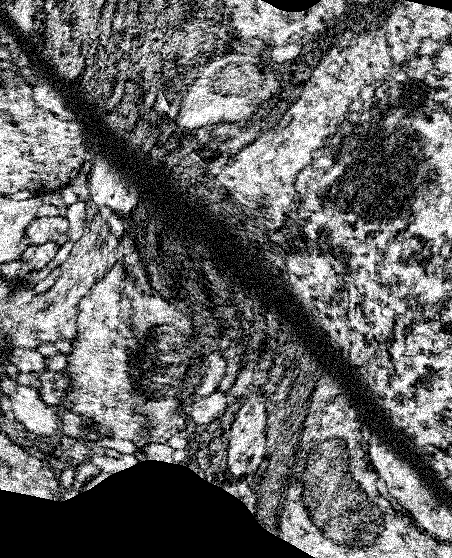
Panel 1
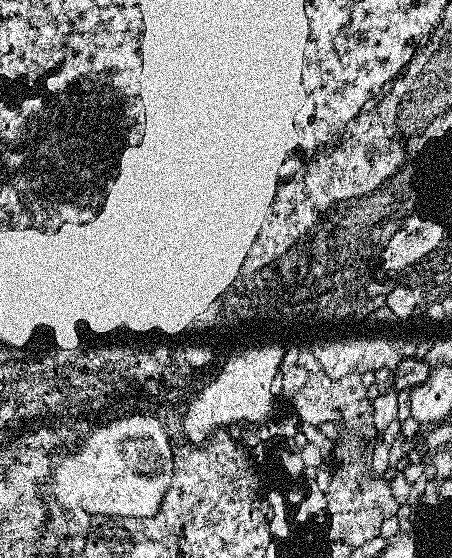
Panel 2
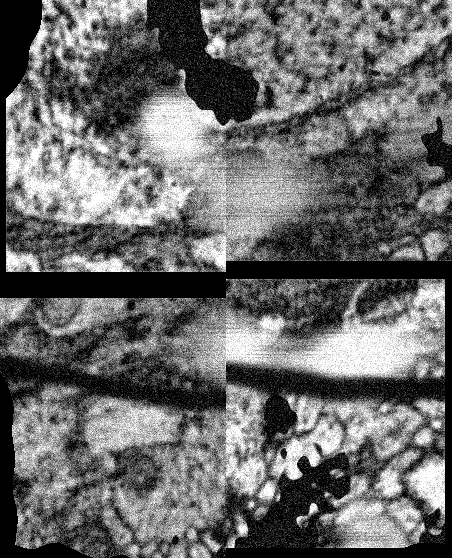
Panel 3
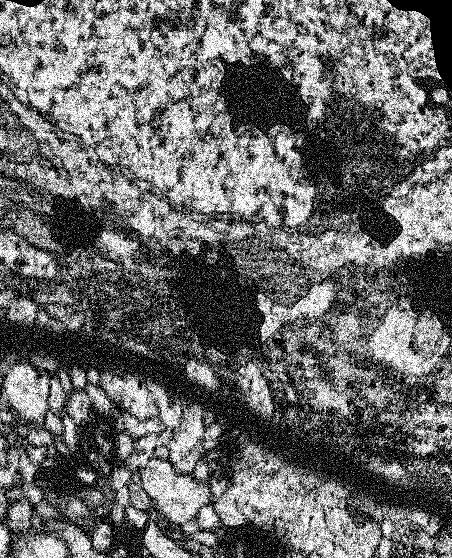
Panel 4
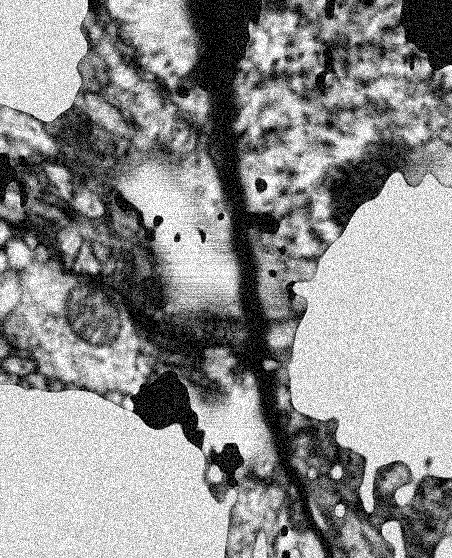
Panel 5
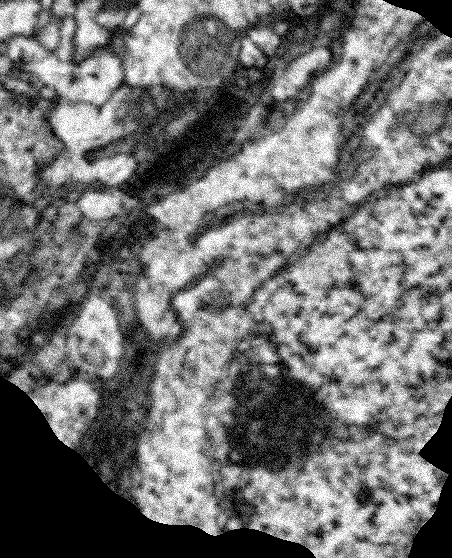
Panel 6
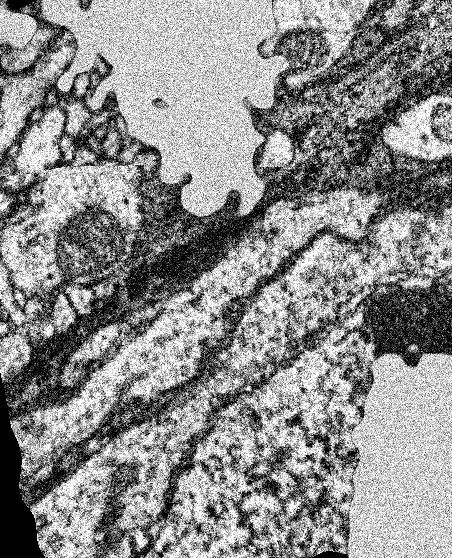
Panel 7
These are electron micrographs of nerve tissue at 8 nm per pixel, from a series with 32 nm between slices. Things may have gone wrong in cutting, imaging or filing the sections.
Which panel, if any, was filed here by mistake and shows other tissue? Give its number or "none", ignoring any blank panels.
none

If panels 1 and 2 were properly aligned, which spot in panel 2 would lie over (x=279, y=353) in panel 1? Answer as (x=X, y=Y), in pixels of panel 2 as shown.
(x=356, y=266)

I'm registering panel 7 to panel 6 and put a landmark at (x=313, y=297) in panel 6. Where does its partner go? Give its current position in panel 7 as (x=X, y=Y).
(x=309, y=387)

